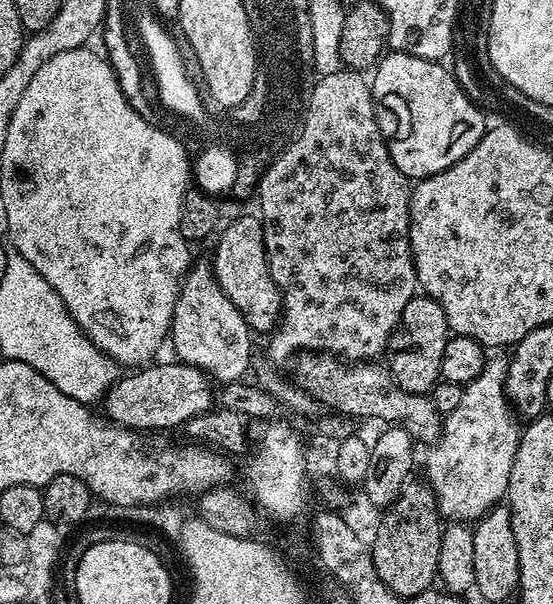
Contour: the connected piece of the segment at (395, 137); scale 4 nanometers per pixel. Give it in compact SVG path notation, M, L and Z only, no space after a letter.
M390 51L383 54L382 58L378 60L376 66L372 71L372 82L370 85L370 92L374 95L374 112L376 113L376 121L380 125L380 133L386 139L386 148L392 157L392 161L396 165L396 169L400 169L400 173L404 173L407 179L417 181L426 179L430 175L440 173L444 169L448 169L452 165L456 165L456 161L460 161L460 157L464 157L470 150L476 146L480 141L480 137L488 130L488 122L482 116L483 108L479 104L472 102L464 92L462 86L454 79L453 74L449 70L442 68L441 62L432 59L421 59L415 55L409 55L403 51Z

